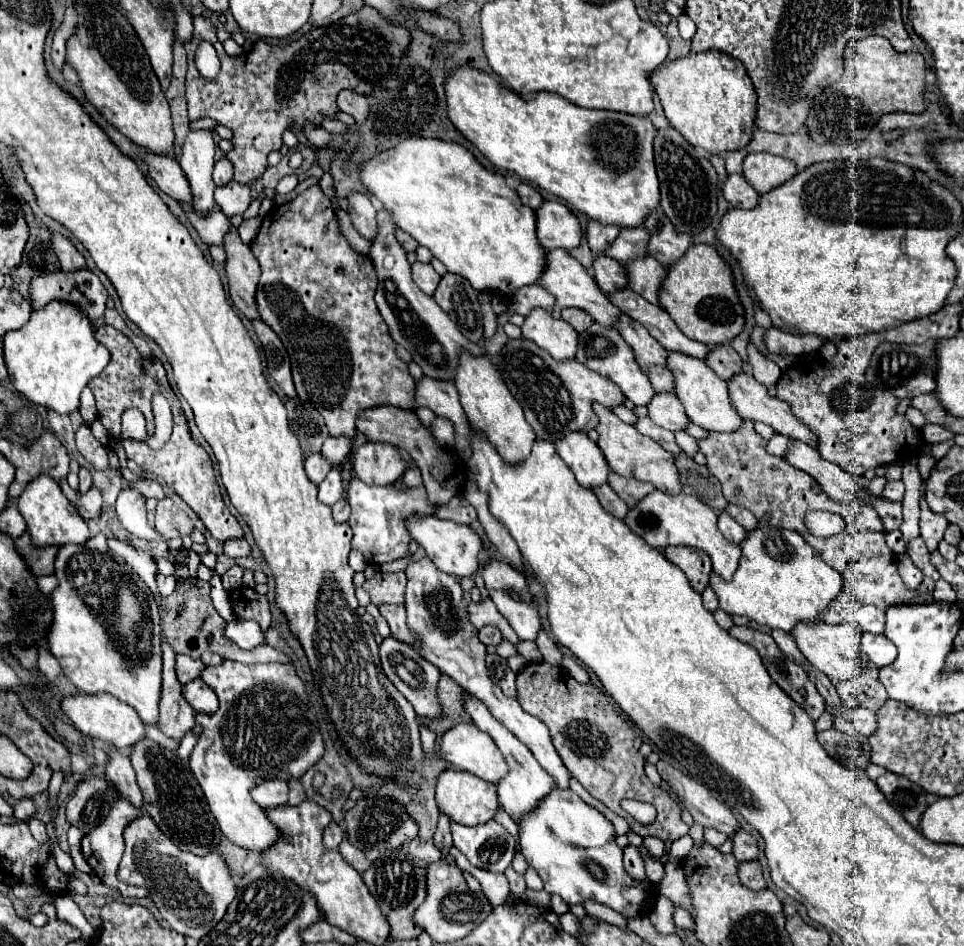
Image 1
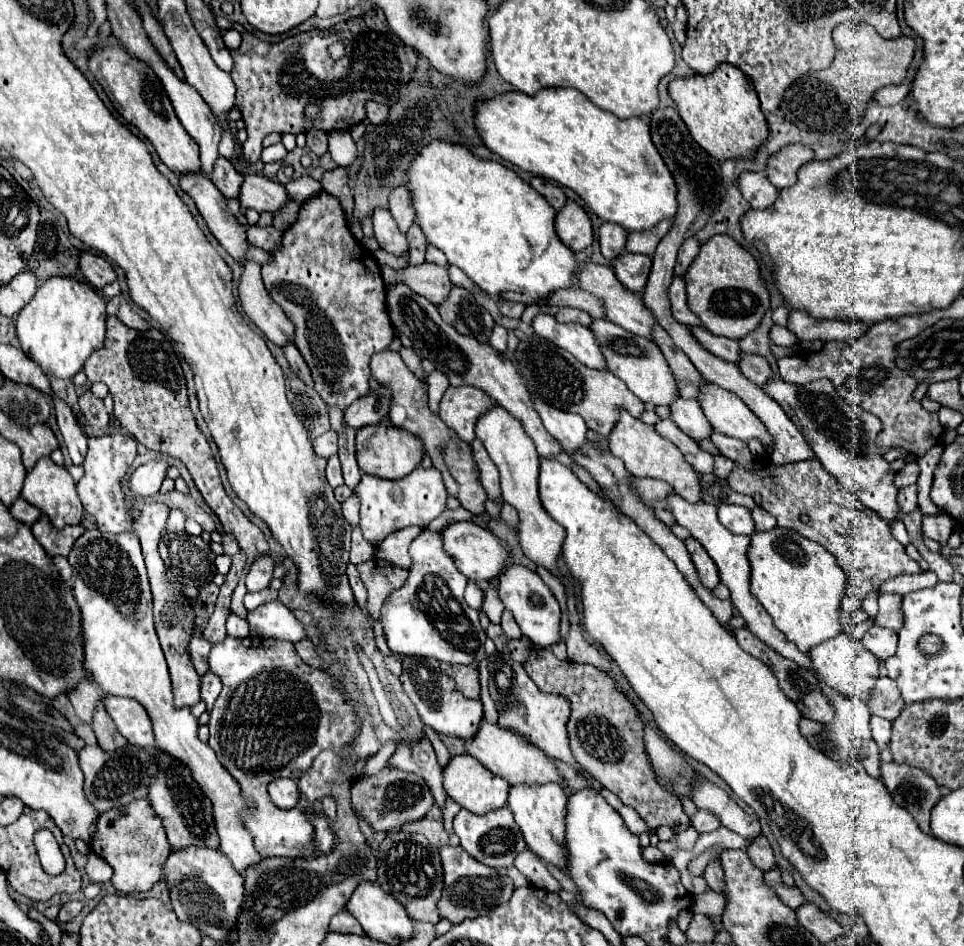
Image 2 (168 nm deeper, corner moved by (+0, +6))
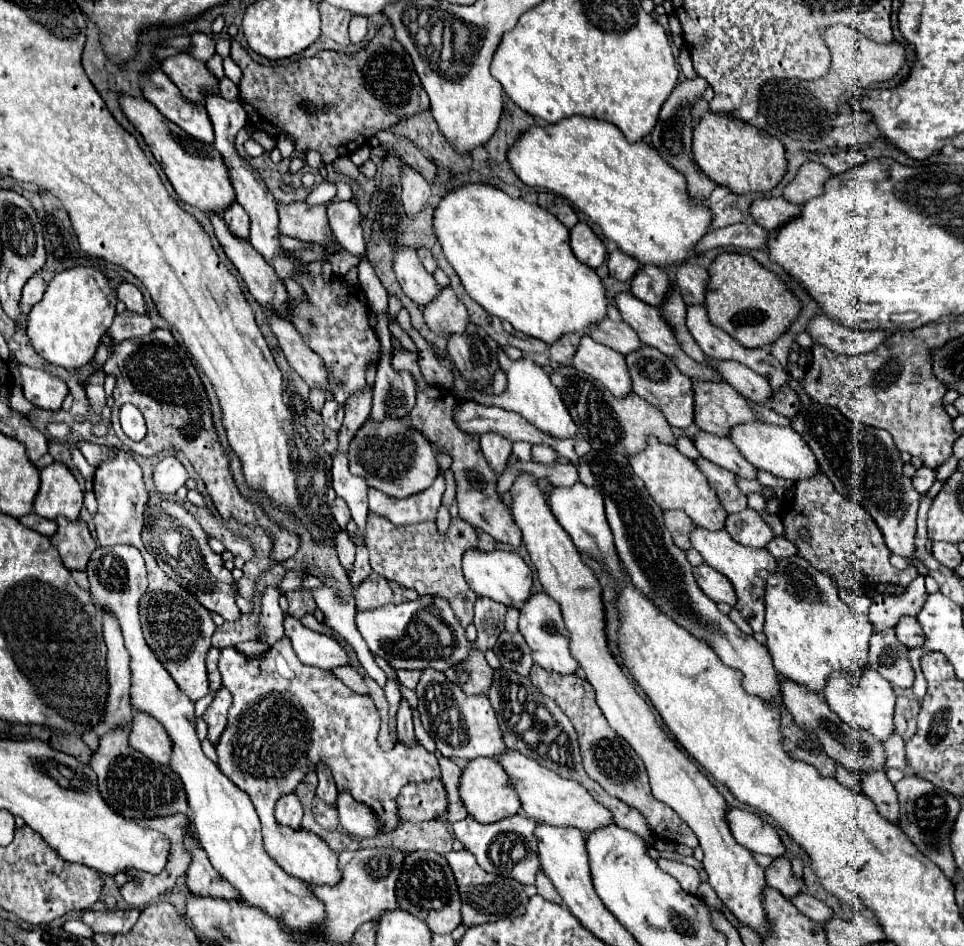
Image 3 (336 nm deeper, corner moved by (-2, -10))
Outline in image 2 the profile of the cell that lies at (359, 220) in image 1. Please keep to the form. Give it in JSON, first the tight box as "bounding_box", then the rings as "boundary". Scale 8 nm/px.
{"bounding_box":[371,208,407,256],"boundary":[[[375,208],[371,214],[371,222],[373,222],[373,234],[385,252],[395,256],[401,256],[403,252],[407,252],[407,240],[397,230],[395,220],[385,208]]]}

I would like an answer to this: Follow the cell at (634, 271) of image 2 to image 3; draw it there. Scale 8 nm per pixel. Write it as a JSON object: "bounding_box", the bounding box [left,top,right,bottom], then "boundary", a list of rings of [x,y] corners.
{"bounding_box":[631,266,671,306],"boundary":[[[643,266],[631,280],[631,294],[651,306],[661,306],[671,286],[671,276],[663,268]]]}

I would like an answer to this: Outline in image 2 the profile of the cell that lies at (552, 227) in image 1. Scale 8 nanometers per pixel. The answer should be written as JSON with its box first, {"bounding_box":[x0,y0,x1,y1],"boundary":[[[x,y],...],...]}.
{"bounding_box":[555,202,593,250],"boundary":[[[567,202],[555,216],[555,232],[559,236],[559,240],[571,248],[571,250],[583,250],[591,244],[593,240],[593,228],[591,228],[591,220],[585,214],[585,210],[575,204],[575,202]]]}

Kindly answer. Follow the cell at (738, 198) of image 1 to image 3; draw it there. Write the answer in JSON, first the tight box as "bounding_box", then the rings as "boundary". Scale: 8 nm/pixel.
{"bounding_box":[751,198,801,230],"boundary":[[[759,198],[751,204],[753,220],[765,230],[775,230],[797,218],[801,206],[787,202],[785,198]]]}

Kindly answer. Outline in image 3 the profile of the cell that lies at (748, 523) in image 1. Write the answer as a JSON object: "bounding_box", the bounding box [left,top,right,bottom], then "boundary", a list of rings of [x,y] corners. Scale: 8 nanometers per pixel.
{"bounding_box":[767,536,797,560],"boundary":[[[777,536],[777,540],[771,540],[771,544],[767,544],[767,552],[773,554],[777,560],[781,560],[781,558],[787,558],[787,556],[795,556],[797,546],[791,544],[787,538]]]}

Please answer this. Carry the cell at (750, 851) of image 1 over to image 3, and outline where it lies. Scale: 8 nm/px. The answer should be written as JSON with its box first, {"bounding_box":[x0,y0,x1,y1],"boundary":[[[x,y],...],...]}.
{"bounding_box":[765,856,805,898],"boundary":[[[785,856],[775,858],[771,866],[765,870],[765,876],[767,876],[767,886],[779,890],[787,898],[793,898],[799,892],[803,892],[803,886],[805,886],[803,878],[797,878],[793,874],[791,862]]]}

